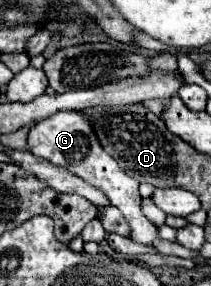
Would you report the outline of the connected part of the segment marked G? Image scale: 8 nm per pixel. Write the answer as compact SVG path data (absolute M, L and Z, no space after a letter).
M59 111L57 115L51 115L49 119L43 119L41 123L35 123L29 131L27 143L31 147L31 153L35 157L43 157L59 167L69 169L71 173L75 173L77 177L85 179L87 183L99 187L111 201L111 205L119 207L119 211L123 213L123 217L127 219L127 223L131 225L133 233L129 235L131 241L135 243L143 243L143 245L153 245L155 239L159 239L157 235L157 227L141 213L141 195L139 195L139 183L129 177L115 159L111 159L109 155L105 155L103 147L99 145L89 121L85 115L77 113L77 111Z

